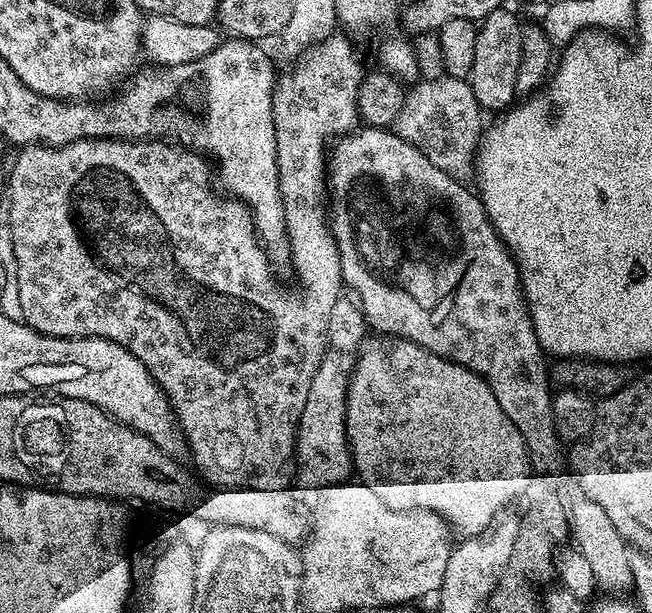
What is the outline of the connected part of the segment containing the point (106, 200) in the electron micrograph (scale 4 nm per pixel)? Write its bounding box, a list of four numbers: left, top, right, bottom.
[8,34,366,490]

